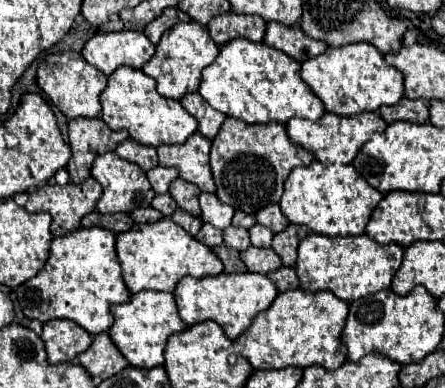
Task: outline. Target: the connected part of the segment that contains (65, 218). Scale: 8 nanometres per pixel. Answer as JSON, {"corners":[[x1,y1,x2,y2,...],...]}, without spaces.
{"corners":[[89,178,89,182,83,182,81,186,45,184,29,194,25,210,49,212,53,216,53,236,63,236,81,228,81,218,95,210,101,192,103,190,95,178]]}

